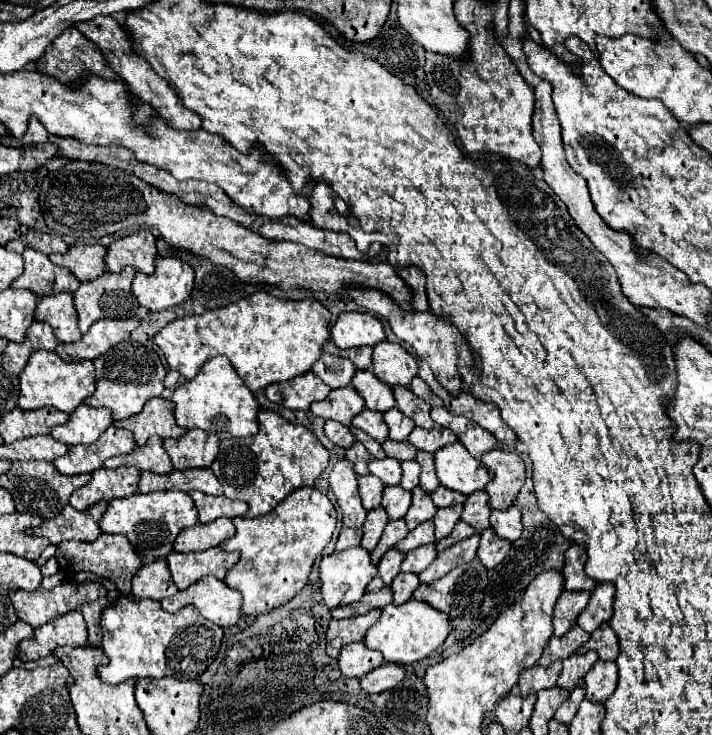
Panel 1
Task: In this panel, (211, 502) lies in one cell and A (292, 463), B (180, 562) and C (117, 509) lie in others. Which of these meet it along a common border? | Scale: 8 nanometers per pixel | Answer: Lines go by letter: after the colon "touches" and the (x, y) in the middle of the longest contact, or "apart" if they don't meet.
A: touches (239, 499)
B: apart
C: touches (195, 506)

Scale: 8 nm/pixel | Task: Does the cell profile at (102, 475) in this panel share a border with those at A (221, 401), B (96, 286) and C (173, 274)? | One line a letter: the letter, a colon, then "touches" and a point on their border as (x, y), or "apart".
A: apart
B: apart
C: apart

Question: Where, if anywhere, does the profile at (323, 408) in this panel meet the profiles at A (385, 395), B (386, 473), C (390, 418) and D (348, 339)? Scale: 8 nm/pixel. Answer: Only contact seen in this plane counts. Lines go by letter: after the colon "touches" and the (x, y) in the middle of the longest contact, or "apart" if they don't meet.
A: touches (359, 394)
B: apart
C: apart
D: apart

